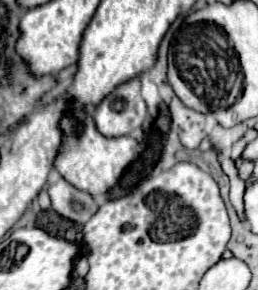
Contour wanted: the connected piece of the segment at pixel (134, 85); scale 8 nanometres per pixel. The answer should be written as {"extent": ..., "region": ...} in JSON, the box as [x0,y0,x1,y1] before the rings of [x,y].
{"extent":[94,79,146,137],"region":[[[132,79],[114,89],[96,109],[94,123],[104,137],[122,137],[140,127],[146,117],[146,103],[140,95],[140,81]]]}

